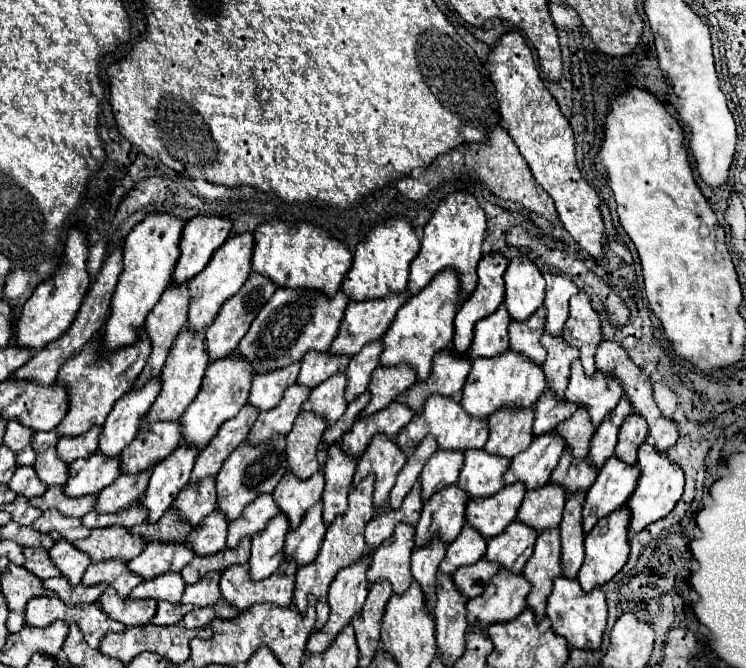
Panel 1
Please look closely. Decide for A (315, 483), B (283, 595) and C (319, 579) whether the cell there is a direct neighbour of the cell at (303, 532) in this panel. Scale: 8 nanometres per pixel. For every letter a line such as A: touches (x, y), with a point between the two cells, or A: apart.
A: touches (304, 516)
B: touches (292, 560)
C: touches (318, 550)

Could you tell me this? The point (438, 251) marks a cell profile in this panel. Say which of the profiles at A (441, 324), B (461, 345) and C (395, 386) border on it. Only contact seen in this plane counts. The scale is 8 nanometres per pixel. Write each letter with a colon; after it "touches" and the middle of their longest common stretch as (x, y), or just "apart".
A: touches (437, 274)
B: touches (476, 281)
C: apart

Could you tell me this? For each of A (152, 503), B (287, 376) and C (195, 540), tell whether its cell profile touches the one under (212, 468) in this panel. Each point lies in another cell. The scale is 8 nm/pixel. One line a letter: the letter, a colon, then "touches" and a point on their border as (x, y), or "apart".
A: touches (192, 468)
B: touches (253, 406)
C: apart

